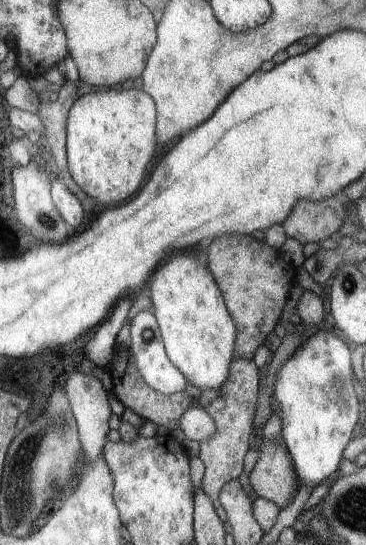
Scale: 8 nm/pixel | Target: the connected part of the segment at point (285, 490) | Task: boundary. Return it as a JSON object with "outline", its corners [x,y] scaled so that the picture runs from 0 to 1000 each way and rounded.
{"outline":[[[719,806],[702,826],[708,837],[667,881],[669,897],[691,912],[738,917],[765,934],[776,932],[809,908],[806,864],[781,839],[779,813]]]}

